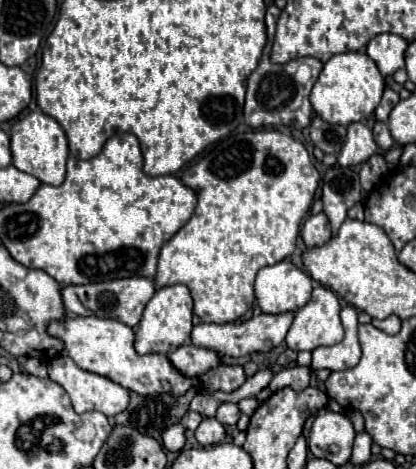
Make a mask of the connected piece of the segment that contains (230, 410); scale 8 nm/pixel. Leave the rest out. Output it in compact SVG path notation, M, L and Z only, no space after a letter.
M223 403L223 405L219 405L217 415L215 415L215 419L219 423L223 423L223 425L235 425L239 421L239 417L241 417L241 411L239 411L239 407L235 403Z

